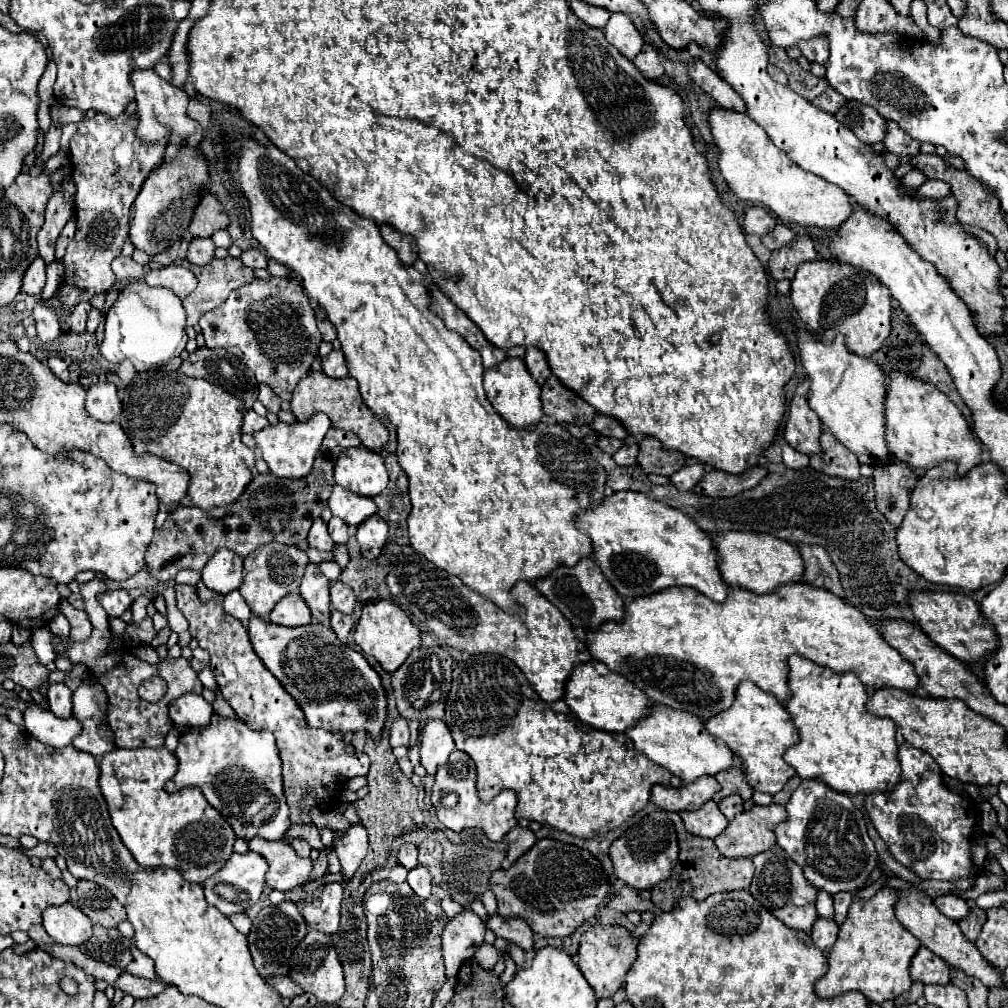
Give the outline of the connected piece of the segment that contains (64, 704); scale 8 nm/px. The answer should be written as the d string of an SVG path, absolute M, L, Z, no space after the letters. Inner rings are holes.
M49 682L49 692L47 692L51 712L57 718L69 718L71 716L71 690L63 682Z

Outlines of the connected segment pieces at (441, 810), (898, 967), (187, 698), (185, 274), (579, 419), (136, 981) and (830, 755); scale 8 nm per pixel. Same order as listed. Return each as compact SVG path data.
M455 750L449 756L449 762L445 766L439 766L435 774L435 784L431 790L431 804L435 806L437 818L445 828L453 832L461 832L467 828L481 828L491 842L503 840L503 836L517 826L517 820L513 816L515 806L517 806L515 792L505 790L497 798L493 798L489 804L481 802L475 790L475 764L461 750Z
M881 888L873 898L855 900L851 904L845 924L839 926L837 942L827 954L829 970L815 984L815 992L821 998L833 998L837 994L857 990L869 1002L883 1004L885 1000L895 1000L909 990L909 962L921 948L921 944L899 924L899 920L895 920L895 896L897 890Z
M183 694L169 704L169 716L177 726L207 726L213 706L201 694Z
M167 266L167 268L157 268L157 270L151 270L147 276L145 276L145 282L149 286L163 286L163 288L169 288L173 290L177 296L187 298L195 286L197 286L197 278L195 274L185 268L185 266Z
M549 376L545 386L541 386L541 402L545 416L555 418L557 422L589 424L595 416L595 408L585 400L579 400L579 396L565 388L557 376Z
M121 972L117 978L117 988L121 988L125 994L137 998L149 998L149 996L157 996L159 992L163 992L165 988L169 988L167 984L163 984L163 980L143 980L143 978L135 978L129 972Z
M791 656L789 660L789 688L793 692L787 710L799 728L801 742L785 752L785 762L797 770L799 778L821 778L829 788L841 794L875 794L891 792L901 778L895 744L895 724L891 718L867 716L867 690L853 672L837 674L807 658Z

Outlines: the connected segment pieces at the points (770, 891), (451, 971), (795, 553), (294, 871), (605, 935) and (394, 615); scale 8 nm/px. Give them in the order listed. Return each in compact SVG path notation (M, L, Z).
M777 846L763 854L753 856L753 864L755 864L755 876L749 888L751 896L755 896L759 904L763 904L775 918L783 920L783 924L787 924L789 928L811 932L811 924L817 918L815 910L817 888L811 888L811 884L803 880L801 868L795 862L791 862L791 858L787 858L787 854Z
M463 910L447 922L443 932L443 956L447 966L447 978L457 976L459 966L471 960L475 948L483 944L485 930L487 928L483 920L471 910Z
M725 532L725 534L715 534L713 544L717 546L717 552L721 556L719 570L729 586L739 586L743 590L747 588L749 592L755 592L755 594L771 594L775 592L775 588L783 584L801 582L805 566L803 566L799 548L771 534Z
M255 836L249 842L249 850L259 852L259 856L263 856L265 862L269 864L265 880L273 890L287 892L309 878L311 858L297 856L295 850L283 840L271 842L271 840Z
M591 926L581 936L579 970L595 990L597 998L611 998L625 982L625 974L637 958L637 938L623 926Z
M377 600L377 602L363 604L361 618L355 628L355 642L365 654L373 656L385 672L393 674L407 660L411 650L419 646L421 638L419 638L419 628L397 604L389 600Z

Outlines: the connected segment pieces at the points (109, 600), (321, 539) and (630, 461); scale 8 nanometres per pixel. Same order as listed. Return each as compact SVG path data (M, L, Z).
M109 590L103 596L99 596L99 602L103 604L109 616L121 616L125 610L131 608L131 598L127 590Z
M321 518L313 522L307 540L309 540L309 546L311 546L311 548L317 548L317 550L327 550L327 552L331 552L333 546L335 546L335 542L331 540L331 536L329 536L329 532L327 532L327 522L323 522Z
M637 444L621 446L621 448L613 454L613 460L615 460L619 466L633 466L635 460L637 460L637 452L639 452L639 446L637 446Z

